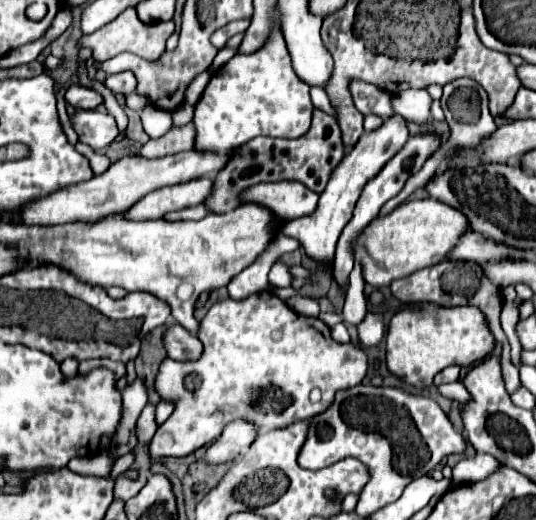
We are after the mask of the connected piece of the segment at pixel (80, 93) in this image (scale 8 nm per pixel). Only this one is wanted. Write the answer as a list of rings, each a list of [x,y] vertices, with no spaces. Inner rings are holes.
[[[70,86],[64,98],[76,110],[94,110],[98,108],[98,104],[102,104],[102,96],[96,90],[84,86]]]

